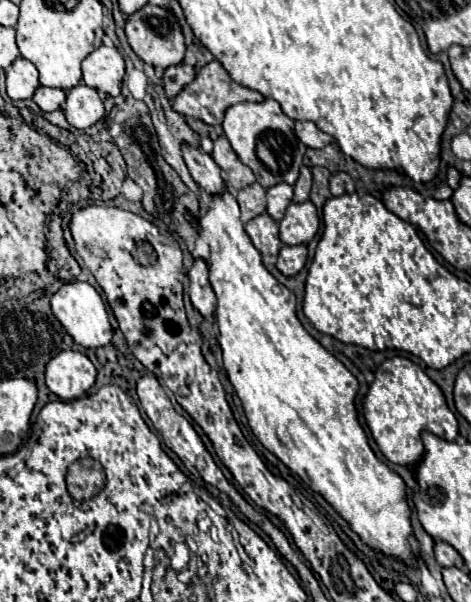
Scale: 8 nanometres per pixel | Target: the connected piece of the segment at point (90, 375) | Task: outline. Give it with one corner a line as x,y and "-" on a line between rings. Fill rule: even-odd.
60,351
46,367
46,385
60,399
78,399
96,381
96,367
78,351

